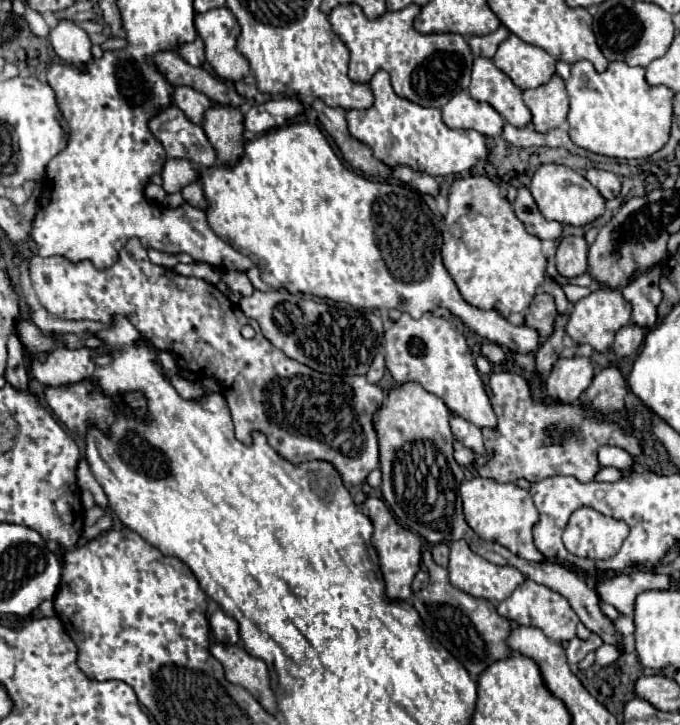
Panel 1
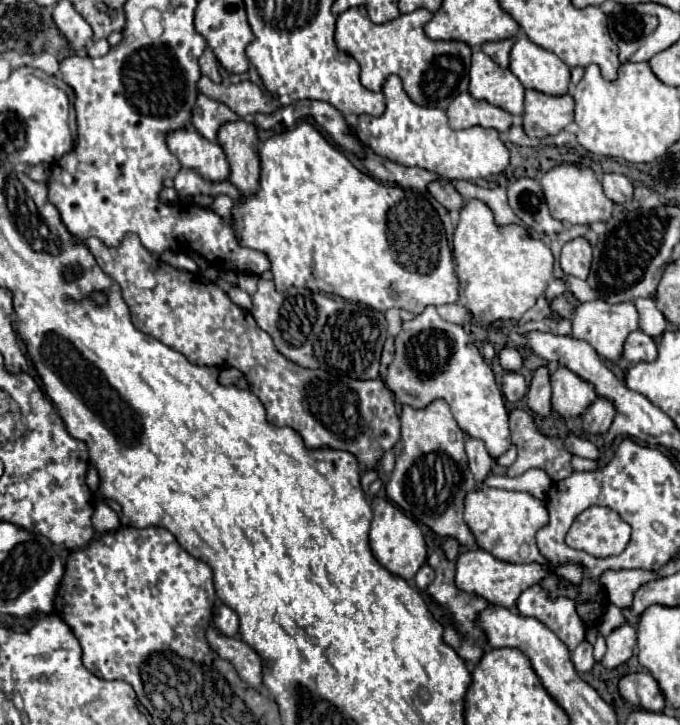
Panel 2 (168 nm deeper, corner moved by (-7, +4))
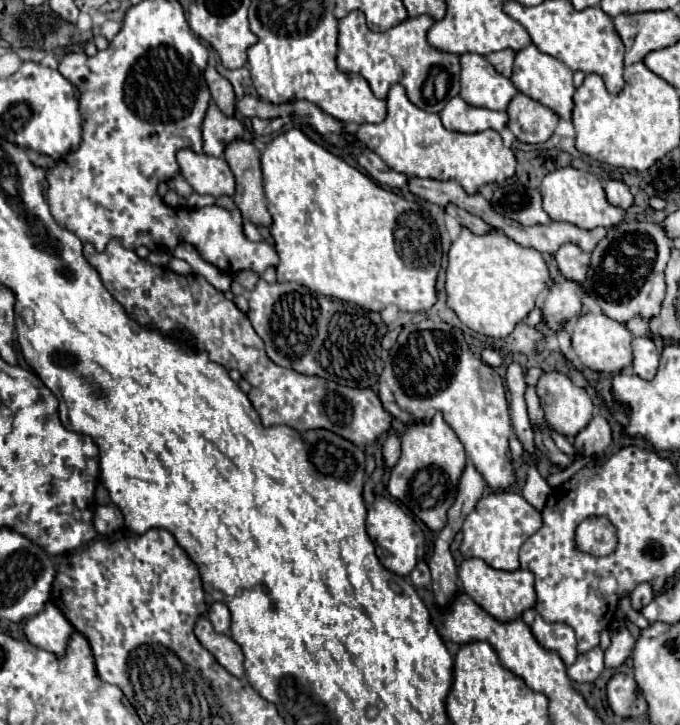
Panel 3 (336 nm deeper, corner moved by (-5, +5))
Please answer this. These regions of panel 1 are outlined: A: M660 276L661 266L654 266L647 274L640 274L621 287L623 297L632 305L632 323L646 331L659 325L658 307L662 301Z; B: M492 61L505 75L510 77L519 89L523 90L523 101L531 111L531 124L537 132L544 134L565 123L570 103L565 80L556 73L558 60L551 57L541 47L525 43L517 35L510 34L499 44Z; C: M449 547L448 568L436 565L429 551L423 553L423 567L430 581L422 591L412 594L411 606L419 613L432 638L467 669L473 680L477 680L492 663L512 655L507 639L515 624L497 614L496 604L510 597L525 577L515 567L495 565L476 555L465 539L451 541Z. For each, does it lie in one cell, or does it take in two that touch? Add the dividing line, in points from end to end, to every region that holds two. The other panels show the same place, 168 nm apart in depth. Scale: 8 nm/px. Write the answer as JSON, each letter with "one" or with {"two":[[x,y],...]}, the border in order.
{"A":"one","B":{"two":[[555,71],[544,83],[523,90]]},"C":{"two":[[448,568],[447,577],[454,586],[475,597],[486,598],[495,604]]}}

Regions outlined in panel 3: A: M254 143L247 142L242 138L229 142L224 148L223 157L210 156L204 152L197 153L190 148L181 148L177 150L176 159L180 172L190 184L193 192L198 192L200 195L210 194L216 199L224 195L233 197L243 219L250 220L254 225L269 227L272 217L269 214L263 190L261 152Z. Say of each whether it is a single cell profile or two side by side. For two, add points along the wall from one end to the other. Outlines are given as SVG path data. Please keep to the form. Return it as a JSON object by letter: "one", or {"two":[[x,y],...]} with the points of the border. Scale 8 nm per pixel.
{"A":{"two":[[223,156],[234,177],[233,196]]}}

